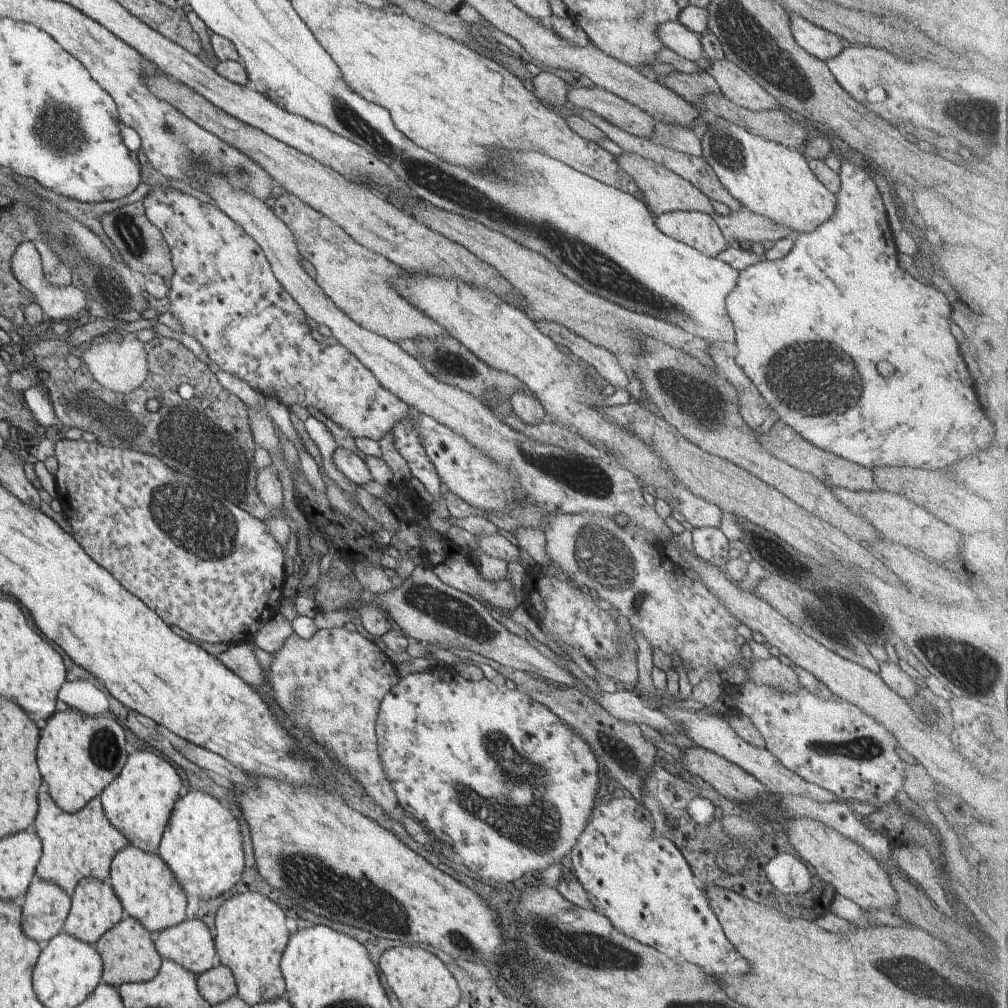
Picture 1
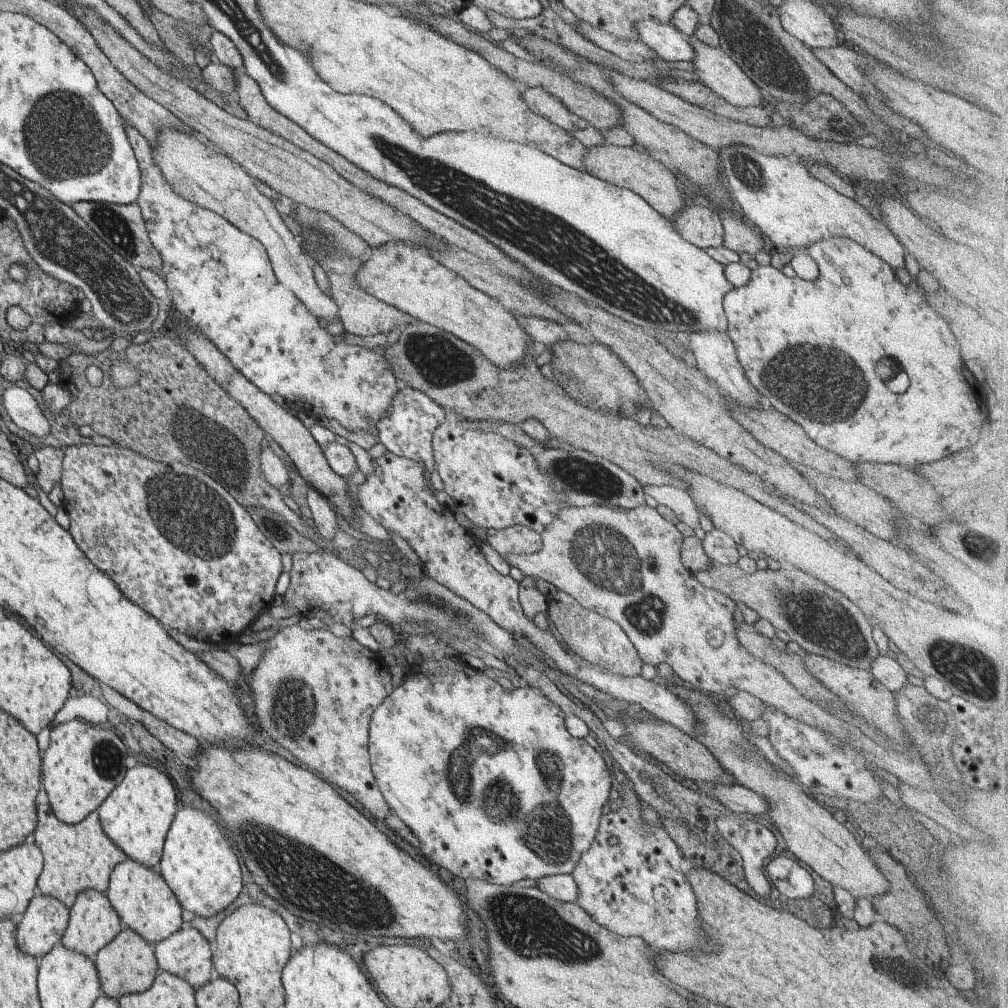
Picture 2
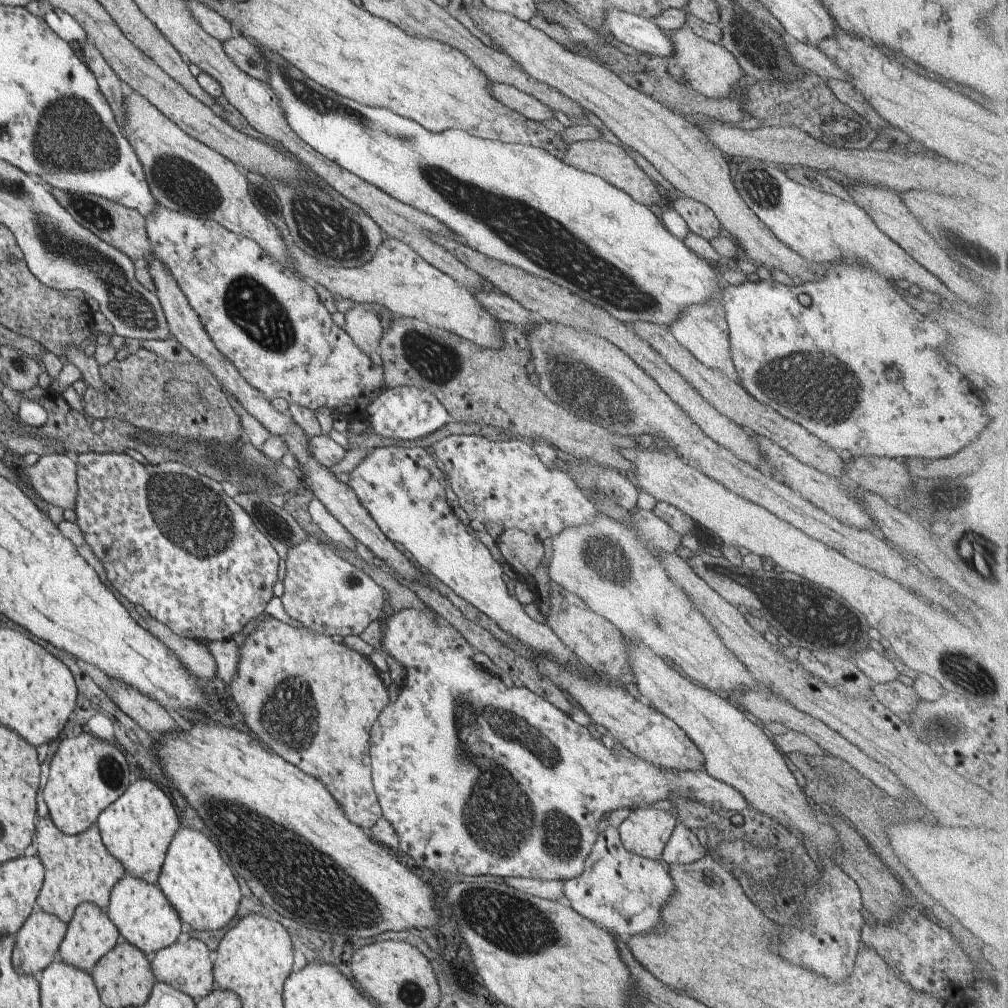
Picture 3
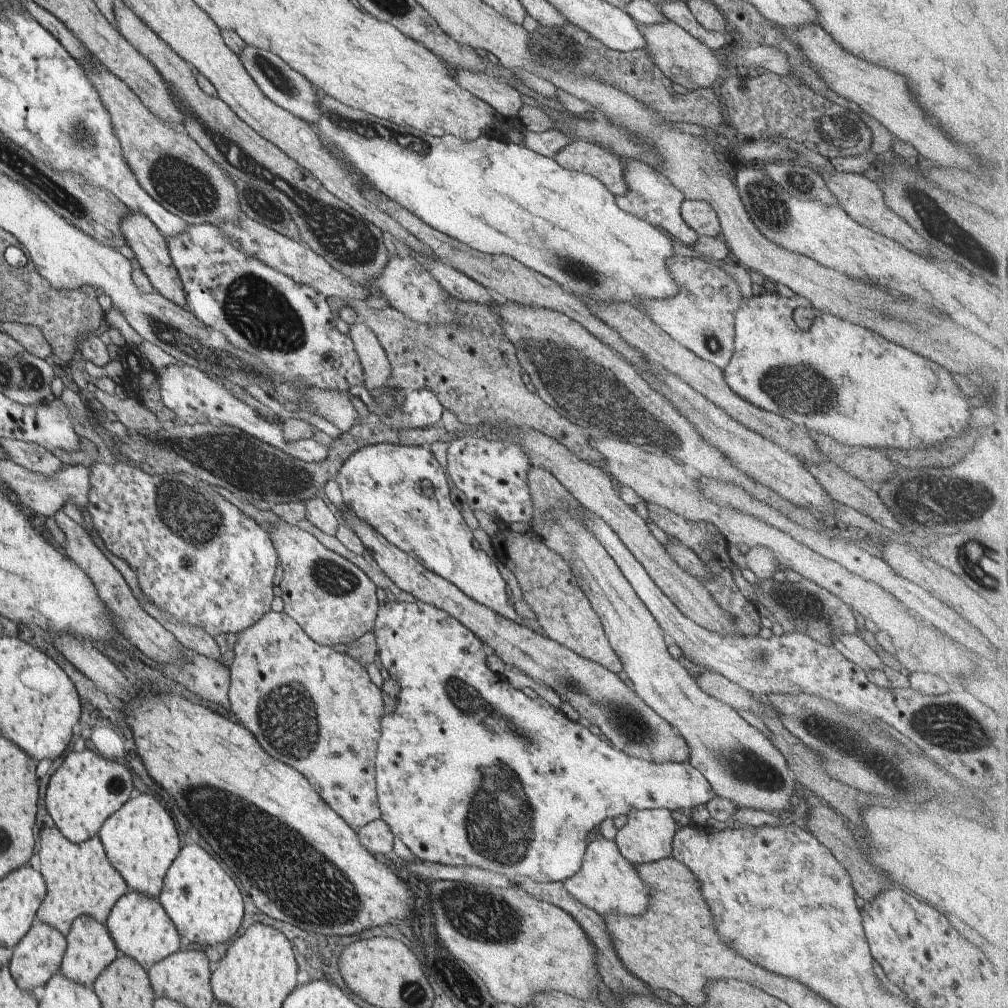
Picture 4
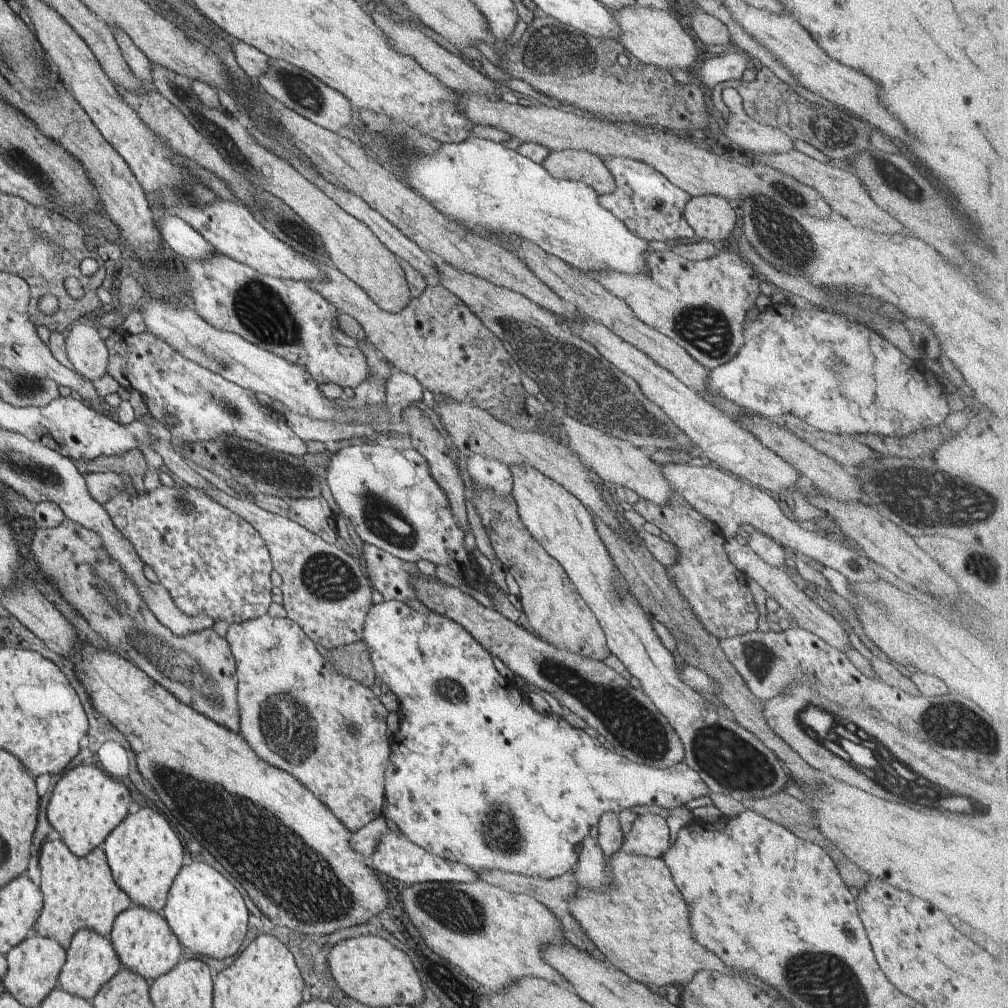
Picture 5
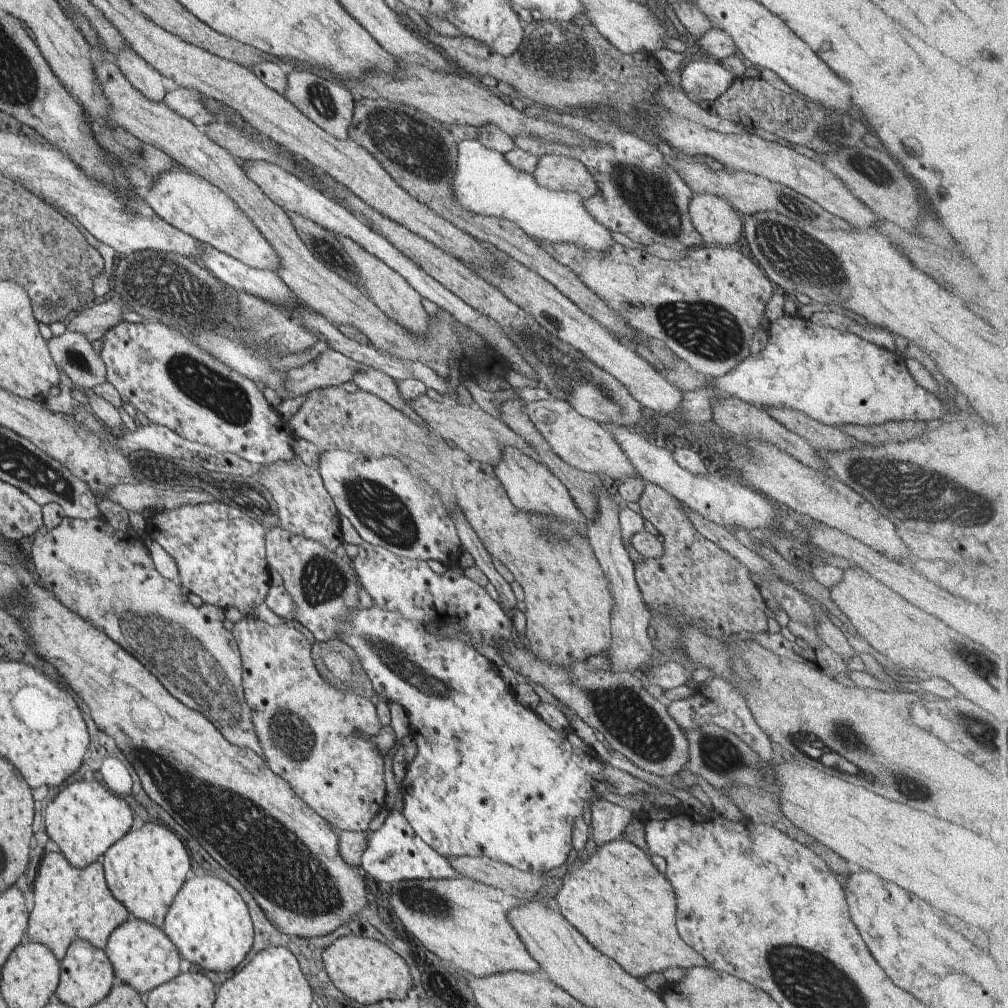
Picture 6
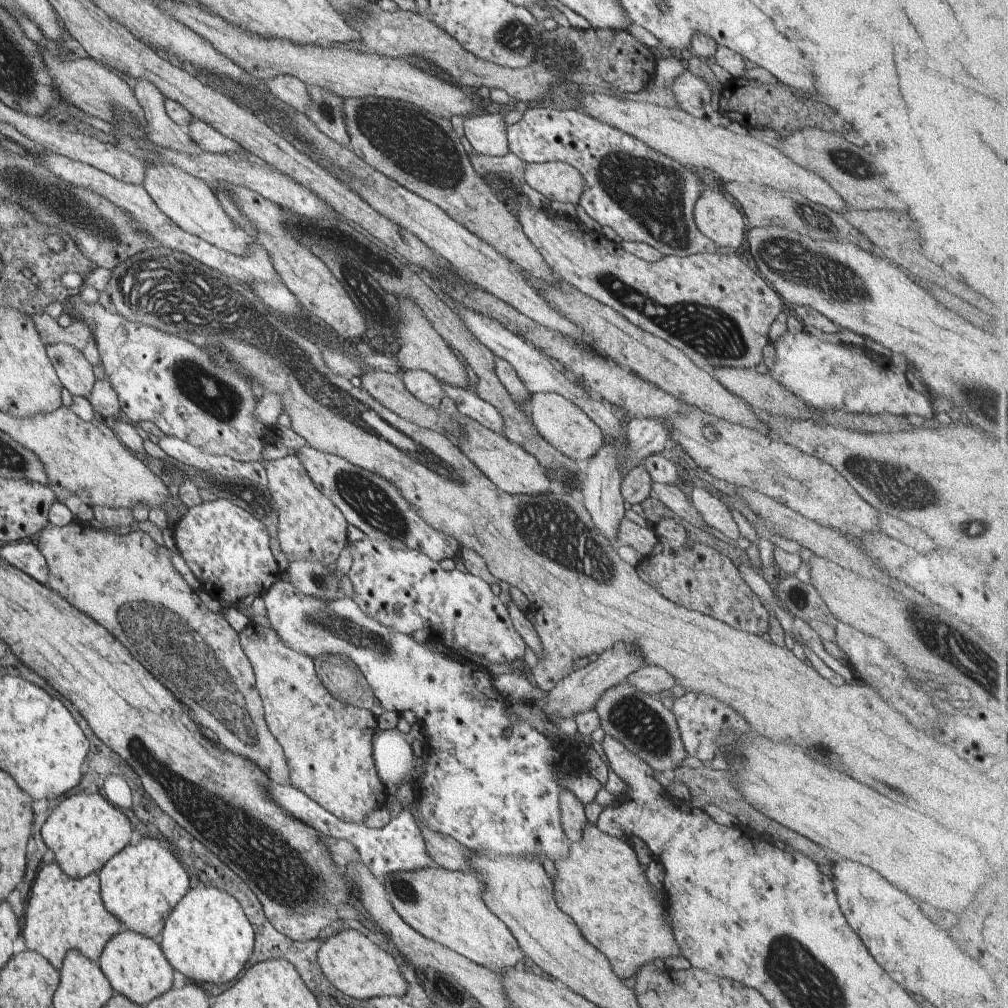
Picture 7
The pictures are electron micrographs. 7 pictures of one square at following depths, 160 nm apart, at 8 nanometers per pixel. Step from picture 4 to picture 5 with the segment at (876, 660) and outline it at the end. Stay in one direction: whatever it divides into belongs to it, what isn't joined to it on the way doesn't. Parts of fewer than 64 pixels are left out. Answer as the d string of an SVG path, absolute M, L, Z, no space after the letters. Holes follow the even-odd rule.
M736 537L726 539L723 548L730 559L733 570L744 572L746 578L751 578L758 582L758 584L766 590L768 597L774 598L774 600L778 602L782 615L787 615L787 617L794 619L794 626L814 633L824 640L826 644L842 652L845 652L851 645L846 637L848 633L842 628L842 620L836 622L828 612L824 612L822 608L818 608L816 602L810 599L803 590L798 588L796 582L792 580L784 569L769 565L765 560L762 560L748 544L740 544Z

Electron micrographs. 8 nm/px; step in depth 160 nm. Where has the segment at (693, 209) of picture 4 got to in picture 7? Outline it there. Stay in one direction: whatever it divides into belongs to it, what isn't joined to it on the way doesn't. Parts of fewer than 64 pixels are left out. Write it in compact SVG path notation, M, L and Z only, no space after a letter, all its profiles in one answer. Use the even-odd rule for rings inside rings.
M715 188L714 190L705 189L696 201L693 213L696 226L700 229L700 232L706 238L715 242L718 247L741 248L741 244L744 242L744 230L748 226L745 217L740 214L732 198L721 188Z

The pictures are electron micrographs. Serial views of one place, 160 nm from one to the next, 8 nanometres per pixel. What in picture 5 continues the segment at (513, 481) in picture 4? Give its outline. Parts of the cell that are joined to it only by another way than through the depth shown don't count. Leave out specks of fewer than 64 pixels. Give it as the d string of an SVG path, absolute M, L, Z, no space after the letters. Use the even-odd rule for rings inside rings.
M473 453L469 454L466 460L468 474L472 476L474 482L484 482L484 484L488 484L488 486L484 486L484 488L492 488L492 492L498 497L506 497L511 494L513 490L513 480L509 465L499 460L494 460L484 455L474 455Z

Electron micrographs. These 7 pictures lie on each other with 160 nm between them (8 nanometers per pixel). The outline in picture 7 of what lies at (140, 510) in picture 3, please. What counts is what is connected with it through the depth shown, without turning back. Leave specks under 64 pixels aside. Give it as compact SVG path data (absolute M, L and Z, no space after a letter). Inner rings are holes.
M221 498L189 508L184 518L172 527L172 532L179 553L200 582L201 590L219 602L234 605L243 601L249 594L264 595L281 578L281 571L268 543L266 525L237 503L234 504L232 501Z

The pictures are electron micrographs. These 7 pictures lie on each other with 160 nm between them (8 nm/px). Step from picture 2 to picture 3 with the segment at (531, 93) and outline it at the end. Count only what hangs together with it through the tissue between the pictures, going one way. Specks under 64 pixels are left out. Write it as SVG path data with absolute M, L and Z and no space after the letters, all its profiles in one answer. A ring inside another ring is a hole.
M490 82L489 93L502 106L516 111L527 119L540 122L546 119L554 119L553 110L550 107L542 104L537 98L530 96L528 93L518 90L515 86Z

